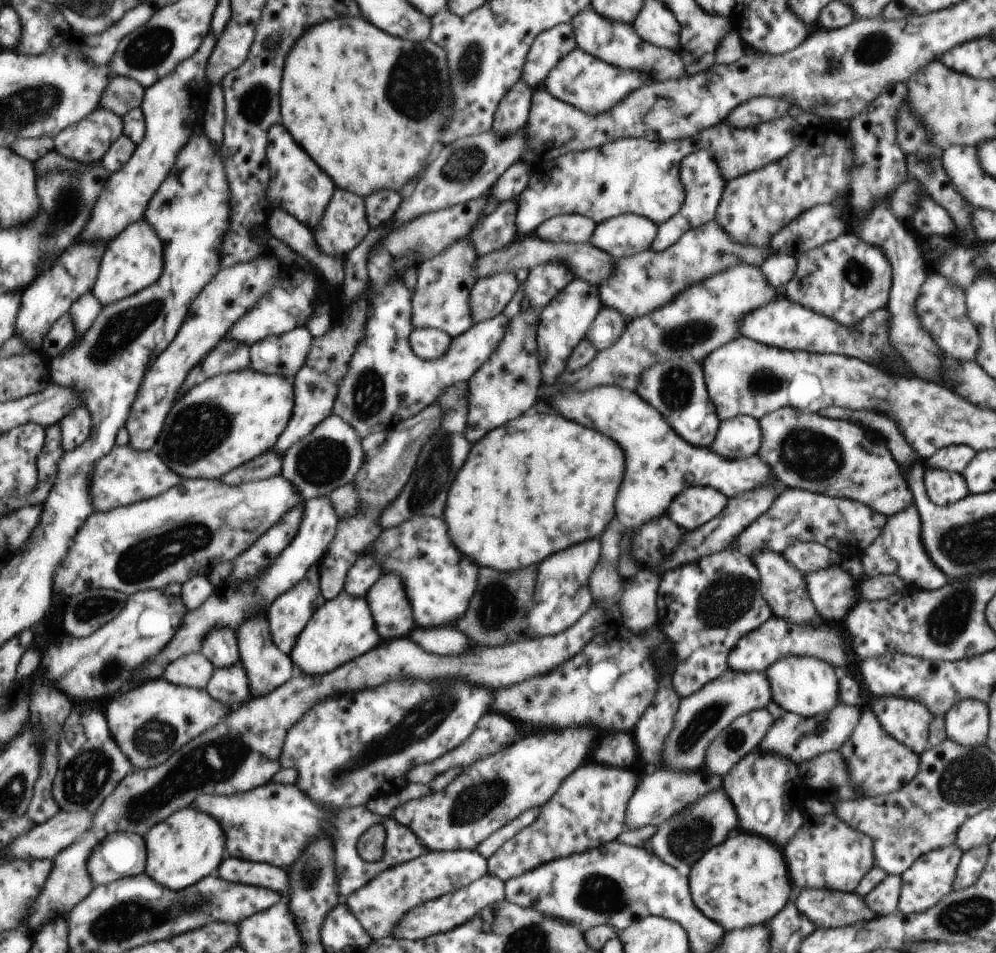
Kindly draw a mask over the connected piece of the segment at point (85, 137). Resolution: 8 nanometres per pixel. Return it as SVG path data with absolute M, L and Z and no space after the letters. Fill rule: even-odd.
M108 108L96 109L76 125L53 137L54 150L81 163L98 164L115 140L123 135L123 119Z

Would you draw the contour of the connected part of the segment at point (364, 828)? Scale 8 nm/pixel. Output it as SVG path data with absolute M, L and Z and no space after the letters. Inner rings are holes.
M270 782L245 793L200 798L198 802L192 802L192 808L211 815L222 824L228 856L268 863L285 870L316 837L330 835L335 844L335 873L343 901L378 874L426 851L418 837L406 825L394 821L392 816L374 814L362 805L339 813L326 811L295 784Z

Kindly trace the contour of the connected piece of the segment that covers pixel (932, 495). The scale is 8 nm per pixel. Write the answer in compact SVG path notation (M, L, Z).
M926 468L923 474L928 498L938 506L946 506L970 494L961 473Z

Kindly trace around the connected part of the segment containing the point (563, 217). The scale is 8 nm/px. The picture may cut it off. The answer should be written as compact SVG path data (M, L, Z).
M559 214L537 226L534 234L546 242L576 245L589 242L596 225L581 214Z

